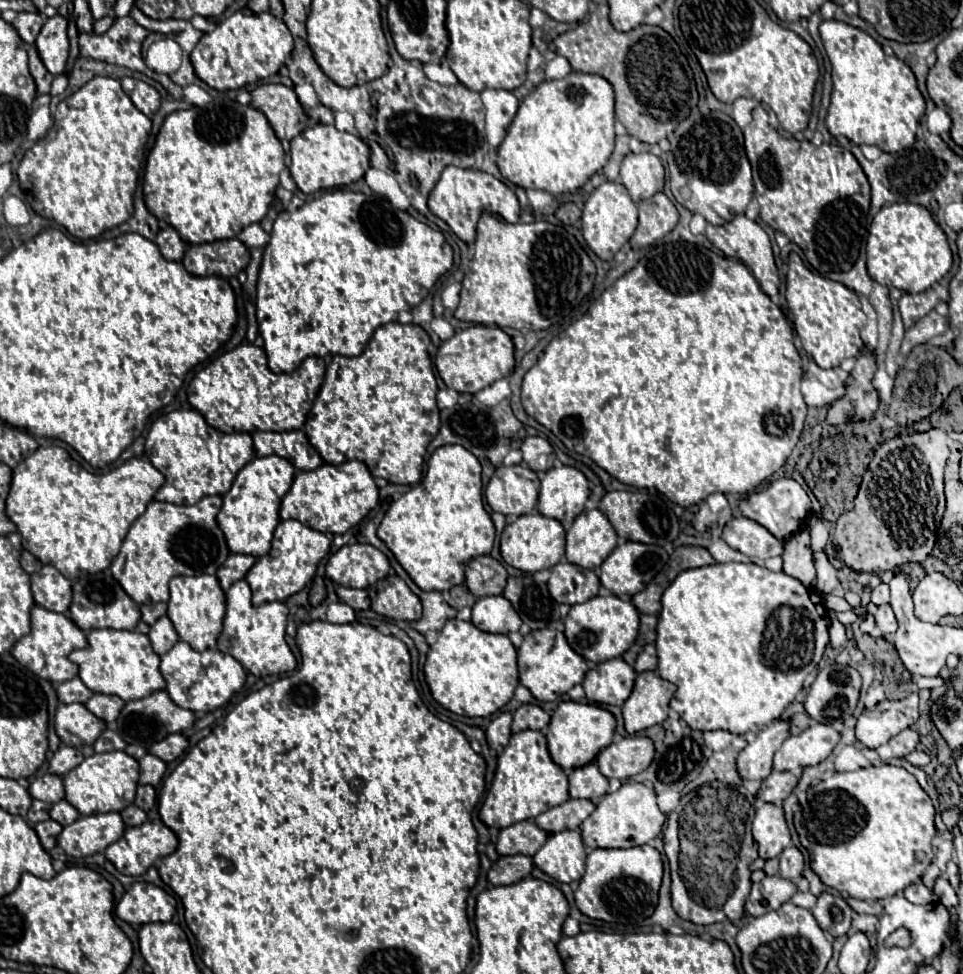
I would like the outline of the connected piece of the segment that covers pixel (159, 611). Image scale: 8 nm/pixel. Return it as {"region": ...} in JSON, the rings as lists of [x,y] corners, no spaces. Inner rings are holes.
{"region":[[[149,603],[149,605],[141,605],[141,619],[147,625],[153,625],[159,617],[163,617],[167,613],[167,603]]]}

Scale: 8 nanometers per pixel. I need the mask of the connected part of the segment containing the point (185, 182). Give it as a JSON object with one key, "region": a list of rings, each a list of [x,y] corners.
{"region":[[[213,99],[205,107],[173,111],[165,117],[145,163],[143,197],[147,209],[157,219],[175,227],[189,245],[231,239],[237,237],[243,227],[259,223],[267,215],[283,169],[285,151],[267,117],[251,105],[241,105],[231,99]]]}

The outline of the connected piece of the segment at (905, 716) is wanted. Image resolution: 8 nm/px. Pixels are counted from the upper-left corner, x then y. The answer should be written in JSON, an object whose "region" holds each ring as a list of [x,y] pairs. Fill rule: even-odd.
{"region":[[[913,691],[903,701],[881,701],[873,709],[865,709],[855,725],[855,737],[867,749],[877,749],[901,729],[911,727],[919,719],[919,695]]]}

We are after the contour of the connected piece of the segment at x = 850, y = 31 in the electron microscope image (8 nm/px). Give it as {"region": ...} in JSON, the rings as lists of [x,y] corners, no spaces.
{"region":[[[823,21],[819,33],[831,61],[833,93],[825,127],[833,137],[847,137],[855,145],[875,145],[897,153],[913,145],[915,129],[925,113],[925,99],[917,89],[913,71],[895,55],[887,57],[881,45],[865,31],[841,21]]]}

